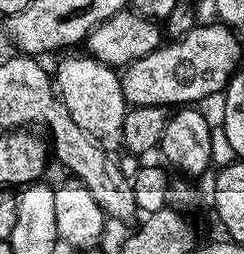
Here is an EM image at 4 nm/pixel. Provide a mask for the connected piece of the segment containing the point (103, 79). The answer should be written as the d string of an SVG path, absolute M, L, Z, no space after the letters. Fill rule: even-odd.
M69 58L58 64L57 74L55 70L55 90L75 124L101 148L113 154L122 147L127 103L121 87L121 74L114 67L103 64L98 58Z

